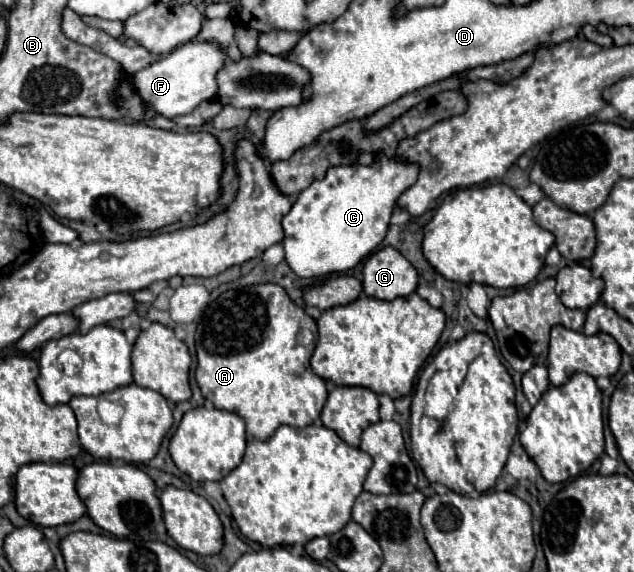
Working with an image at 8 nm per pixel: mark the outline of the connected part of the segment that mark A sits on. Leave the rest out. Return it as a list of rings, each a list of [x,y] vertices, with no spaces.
[[[249,285],[237,291],[221,293],[205,311],[195,333],[199,363],[195,379],[201,393],[217,409],[237,413],[245,419],[247,433],[259,441],[267,441],[279,425],[305,427],[319,419],[327,401],[325,381],[313,375],[309,359],[317,345],[317,325],[301,307],[297,307],[281,285]]]

